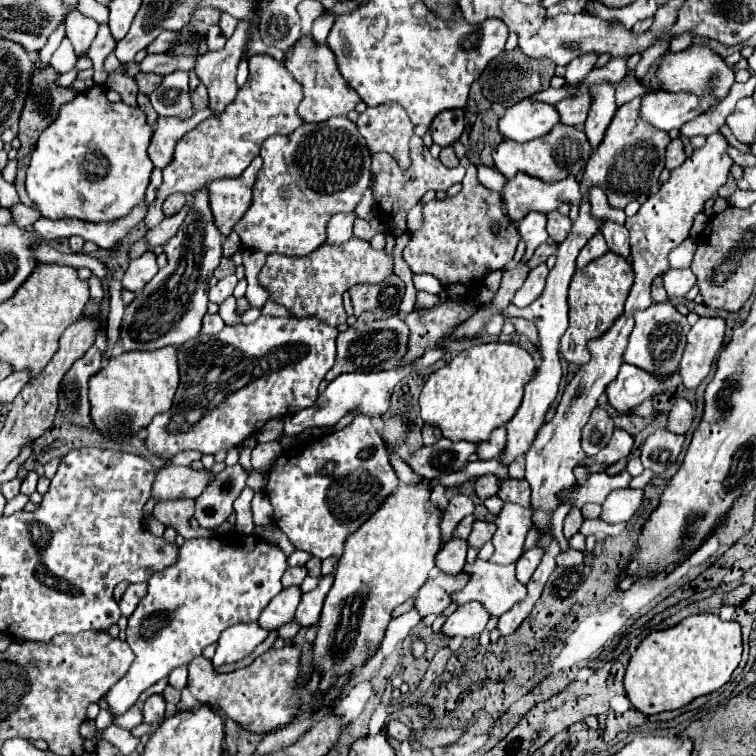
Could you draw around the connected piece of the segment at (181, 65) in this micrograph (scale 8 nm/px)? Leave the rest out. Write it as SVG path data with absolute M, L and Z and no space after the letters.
M148 54L140 62L142 72L156 72L156 74L170 74L176 70L192 70L196 64L194 56L172 56L172 54Z

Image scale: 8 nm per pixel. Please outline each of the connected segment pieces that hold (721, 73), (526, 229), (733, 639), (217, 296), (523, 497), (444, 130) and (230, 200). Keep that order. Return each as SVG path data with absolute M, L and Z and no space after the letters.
M692 46L678 54L668 52L660 62L658 78L660 84L670 92L686 90L694 94L712 94L716 102L720 102L722 98L728 96L728 90L734 84L734 68L728 68L724 60L718 54L714 54L708 46Z
M530 212L528 216L524 216L520 220L520 234L522 240L526 242L526 254L522 258L522 262L530 260L534 250L544 244L548 240L548 232L546 232L546 214L542 212Z
M716 614L688 616L674 628L652 632L640 642L626 668L626 696L642 714L682 708L694 698L722 688L738 668L740 654L742 636L738 622L724 622Z
M226 276L226 278L218 280L218 284L216 284L216 286L212 286L212 288L210 288L210 292L208 292L210 302L214 302L214 304L222 304L228 296L232 296L236 282L238 282L238 278L236 278L236 276Z
M506 478L500 484L498 496L504 502L514 502L514 504L520 504L520 506L530 506L530 486L526 484L526 480Z
M446 110L446 112L440 112L432 120L430 134L432 134L434 144L444 148L444 146L450 146L456 140L460 140L464 128L466 128L464 110Z
M254 158L250 166L238 178L220 178L208 184L210 192L210 208L214 222L222 236L228 236L234 224L244 216L244 212L252 204L252 184L256 180L256 172L262 168L262 158Z

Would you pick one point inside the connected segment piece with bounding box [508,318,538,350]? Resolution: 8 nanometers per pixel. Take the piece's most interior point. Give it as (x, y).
(525, 327)

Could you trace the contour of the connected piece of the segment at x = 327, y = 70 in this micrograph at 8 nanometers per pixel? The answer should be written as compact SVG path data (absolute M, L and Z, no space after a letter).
M312 36L302 38L294 44L294 48L286 54L284 66L296 78L296 82L300 82L304 88L304 100L298 106L298 114L304 122L322 122L332 116L346 116L360 102L360 96L346 84L342 74L338 72L338 66L334 62L334 54L330 52L330 48L326 44L324 46L314 44Z

